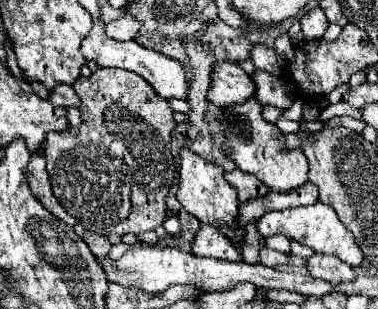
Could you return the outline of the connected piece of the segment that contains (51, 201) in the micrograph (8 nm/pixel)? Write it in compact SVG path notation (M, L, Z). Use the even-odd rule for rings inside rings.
M39 152L39 156L33 156L31 162L29 162L29 168L27 168L27 176L29 176L29 188L31 192L35 194L37 200L41 200L41 204L53 214L57 216L61 222L69 224L69 226L75 226L75 218L69 216L61 206L59 202L55 200L53 192L51 192L51 186L49 186L49 176L47 176L47 170L45 170L45 154Z

